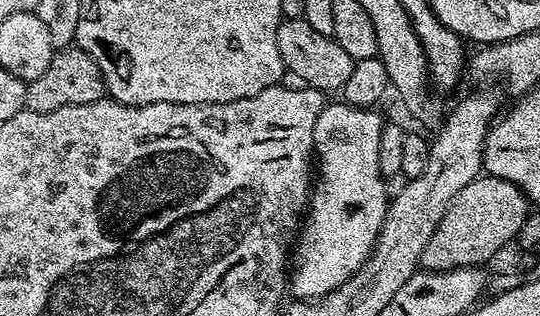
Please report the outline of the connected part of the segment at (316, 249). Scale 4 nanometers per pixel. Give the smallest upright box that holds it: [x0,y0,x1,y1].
[288,101,388,300]

